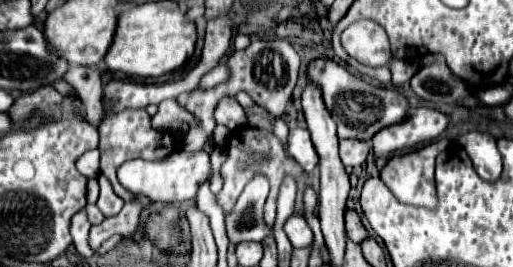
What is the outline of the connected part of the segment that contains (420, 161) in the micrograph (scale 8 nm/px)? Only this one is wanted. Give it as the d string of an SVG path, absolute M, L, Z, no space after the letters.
M443 137L435 143L425 145L419 151L407 153L403 157L393 157L389 159L389 163L385 165L385 169L381 171L381 181L393 191L393 195L405 203L405 205L413 205L413 207L423 207L423 209L435 209L437 207L437 189L435 189L435 179L433 179L433 171L435 171L437 155L447 149L449 141Z

